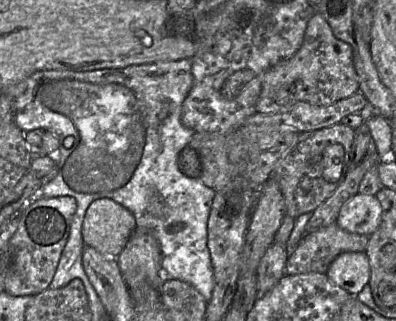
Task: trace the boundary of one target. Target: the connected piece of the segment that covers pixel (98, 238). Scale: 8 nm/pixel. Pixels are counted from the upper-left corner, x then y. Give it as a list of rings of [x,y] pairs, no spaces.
[[[97,199],[86,211],[82,237],[85,245],[117,260],[136,227],[128,209],[111,199]]]

